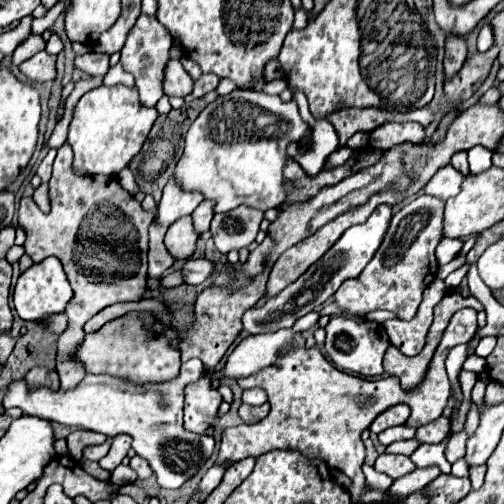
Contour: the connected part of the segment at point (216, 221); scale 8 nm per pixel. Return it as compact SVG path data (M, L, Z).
M240 205L228 213L216 213L210 227L216 249L228 253L232 249L248 247L256 239L262 219L264 213L250 209L248 205Z

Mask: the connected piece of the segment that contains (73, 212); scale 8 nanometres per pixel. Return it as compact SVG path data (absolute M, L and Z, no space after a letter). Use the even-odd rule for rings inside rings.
M64 143L58 149L56 161L54 161L54 173L50 179L50 201L52 201L52 211L42 213L34 199L22 197L20 209L18 209L18 225L26 231L26 255L38 263L50 255L58 257L64 265L64 271L68 275L68 281L74 289L74 297L66 307L66 317L68 317L68 327L66 331L58 337L58 347L64 347L64 353L58 353L56 361L56 371L60 375L60 387L64 391L74 389L80 385L84 379L84 369L74 363L72 349L76 349L76 343L82 341L84 337L84 323L94 317L98 311L104 307L118 303L118 301L142 301L148 293L148 275L146 275L146 251L148 251L148 227L154 219L152 211L144 211L142 205L120 185L118 177L114 175L78 175L72 165L72 147ZM108 235L120 235L120 243L112 243Z

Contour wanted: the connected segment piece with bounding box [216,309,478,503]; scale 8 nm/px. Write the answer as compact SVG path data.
M460 309L450 319L448 329L434 353L430 369L426 373L424 383L416 391L402 391L400 381L396 377L382 377L382 379L364 379L360 375L352 375L346 371L336 369L330 365L322 353L312 347L290 347L286 353L278 357L278 361L246 379L240 379L238 385L242 389L260 387L268 393L270 413L256 425L238 425L224 429L220 455L216 463L222 461L240 461L252 455L264 455L272 449L292 449L308 455L310 459L324 459L328 467L344 471L352 479L350 495L352 503L382 503L386 501L386 493L380 491L366 491L364 489L364 447L362 447L362 431L370 427L376 415L386 411L396 403L406 403L412 409L410 419L406 421L408 427L418 429L434 419L438 419L448 405L450 397L450 381L446 375L446 355L454 345L468 343L478 329L476 311L474 309Z

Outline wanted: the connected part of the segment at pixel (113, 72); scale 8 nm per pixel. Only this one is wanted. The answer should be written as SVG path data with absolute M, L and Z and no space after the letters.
M118 63L116 67L110 67L110 71L104 75L102 81L106 87L114 87L114 85L126 85L126 87L134 87L134 79L132 73L124 71L122 65Z

